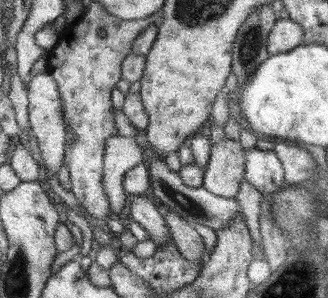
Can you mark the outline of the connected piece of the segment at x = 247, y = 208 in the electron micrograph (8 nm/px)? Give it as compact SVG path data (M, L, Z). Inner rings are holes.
M244 178L240 181L240 189L234 199L242 208L241 212L246 226L248 226L251 241L260 244L264 248L259 224L261 195L262 193Z

